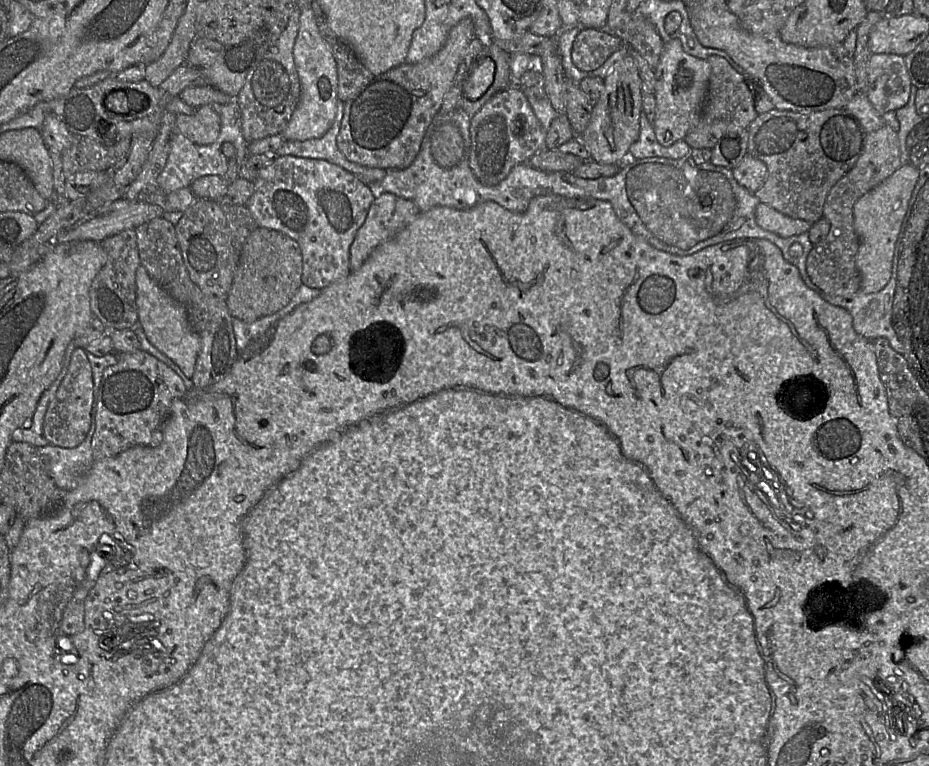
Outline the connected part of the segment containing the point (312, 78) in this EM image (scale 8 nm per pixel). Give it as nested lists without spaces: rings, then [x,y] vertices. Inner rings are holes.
[[[312,8],[300,12],[299,31],[293,49],[294,63],[301,86],[301,94],[291,119],[282,132],[286,141],[305,141],[322,137],[332,126],[338,100],[338,73],[331,47],[321,36]]]

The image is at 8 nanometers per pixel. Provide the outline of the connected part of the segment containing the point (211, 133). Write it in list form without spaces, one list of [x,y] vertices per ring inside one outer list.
[[[202,105],[191,115],[177,114],[175,129],[197,145],[210,145],[219,136],[220,116],[212,105]]]

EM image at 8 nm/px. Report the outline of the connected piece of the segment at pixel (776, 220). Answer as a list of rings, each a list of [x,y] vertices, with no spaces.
[[[764,203],[757,205],[755,220],[758,226],[782,238],[806,233],[813,225],[805,220],[786,216]]]

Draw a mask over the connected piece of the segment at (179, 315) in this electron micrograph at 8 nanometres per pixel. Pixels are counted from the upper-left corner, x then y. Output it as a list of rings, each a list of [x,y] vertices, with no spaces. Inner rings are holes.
[[[142,265],[136,270],[136,306],[138,323],[149,342],[179,366],[188,378],[191,378],[201,348],[200,337],[189,324],[185,306],[162,289]]]

